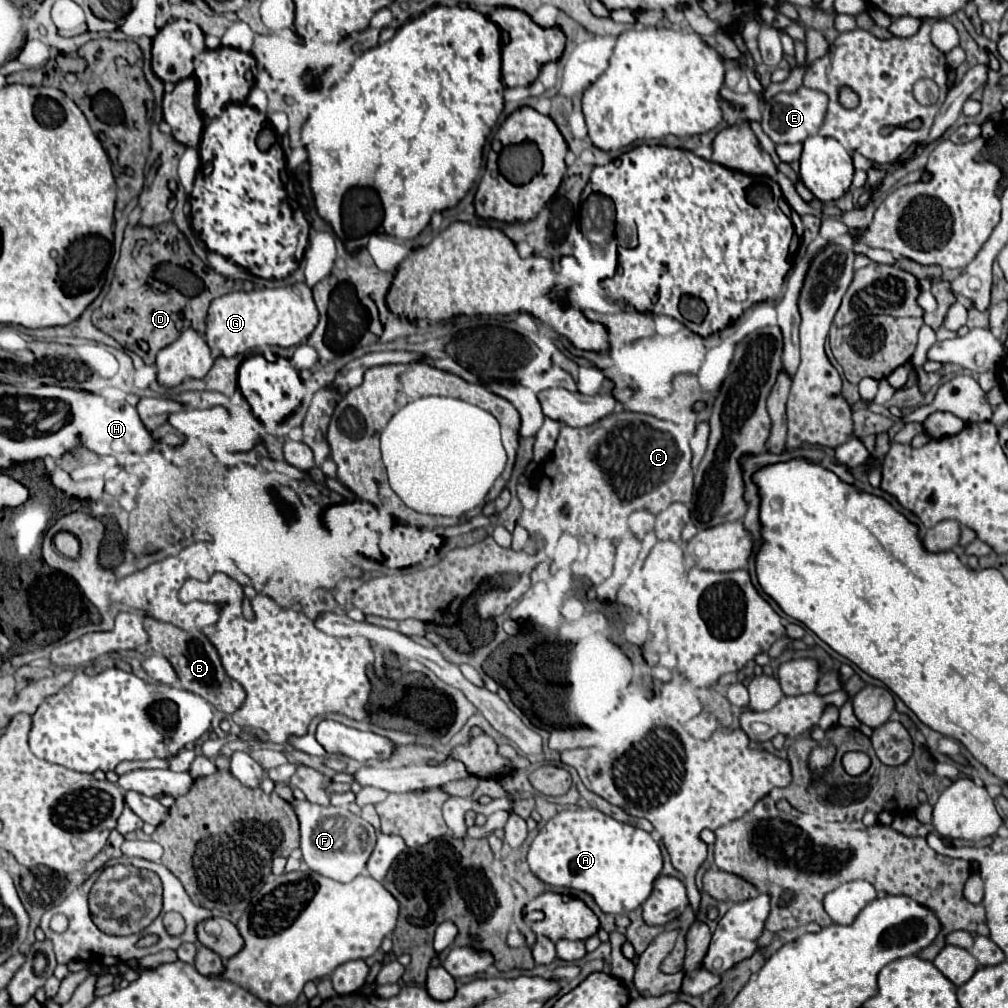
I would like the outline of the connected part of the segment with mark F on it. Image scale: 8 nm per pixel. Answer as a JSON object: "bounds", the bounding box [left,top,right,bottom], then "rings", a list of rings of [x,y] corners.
{"bounds":[294,801,376,883],"rings":[[[294,801],[296,815],[300,819],[300,849],[306,865],[334,881],[348,883],[366,869],[366,861],[376,845],[376,829],[342,807],[320,807],[310,801]]]}

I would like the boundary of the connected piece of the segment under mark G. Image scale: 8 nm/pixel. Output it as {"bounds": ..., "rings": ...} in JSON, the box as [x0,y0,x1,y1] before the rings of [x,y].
{"bounds":[206,283,318,357],"rings":[[[294,283],[286,287],[256,289],[256,291],[232,291],[210,303],[206,337],[212,349],[220,349],[226,357],[244,353],[258,345],[294,347],[310,337],[318,325],[318,309],[312,299],[312,291],[306,283]]]}

